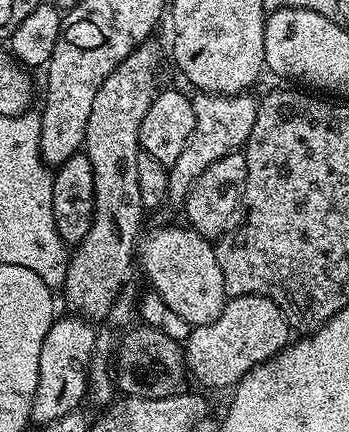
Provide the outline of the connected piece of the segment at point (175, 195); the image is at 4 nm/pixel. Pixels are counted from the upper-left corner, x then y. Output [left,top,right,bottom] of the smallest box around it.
[166,93,259,208]

